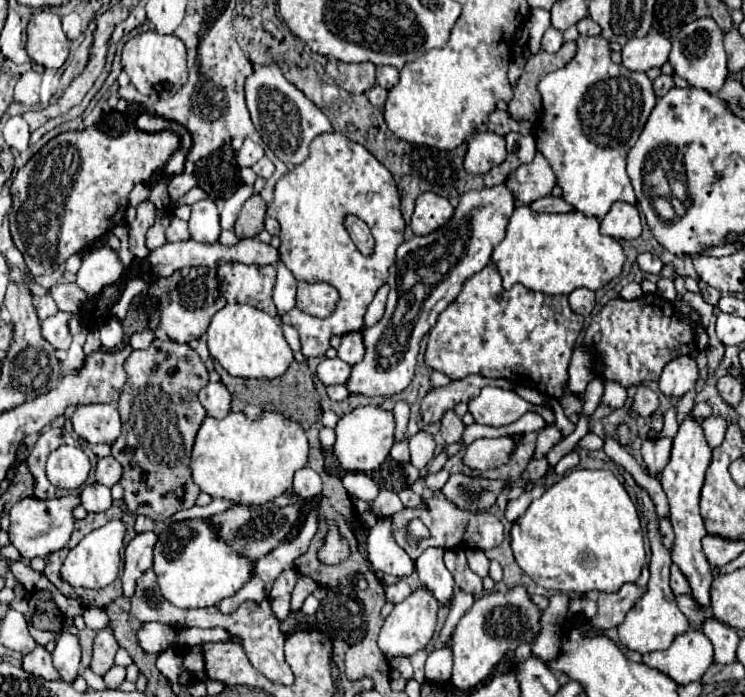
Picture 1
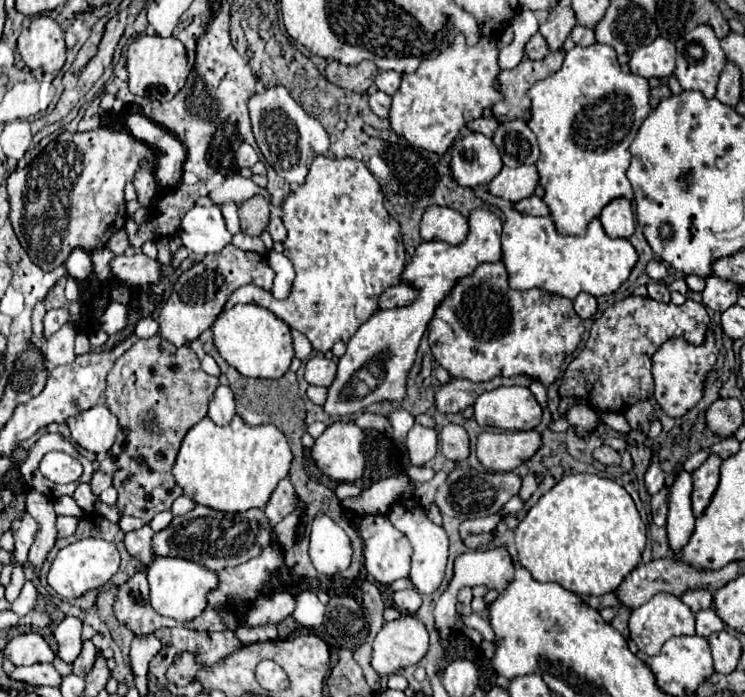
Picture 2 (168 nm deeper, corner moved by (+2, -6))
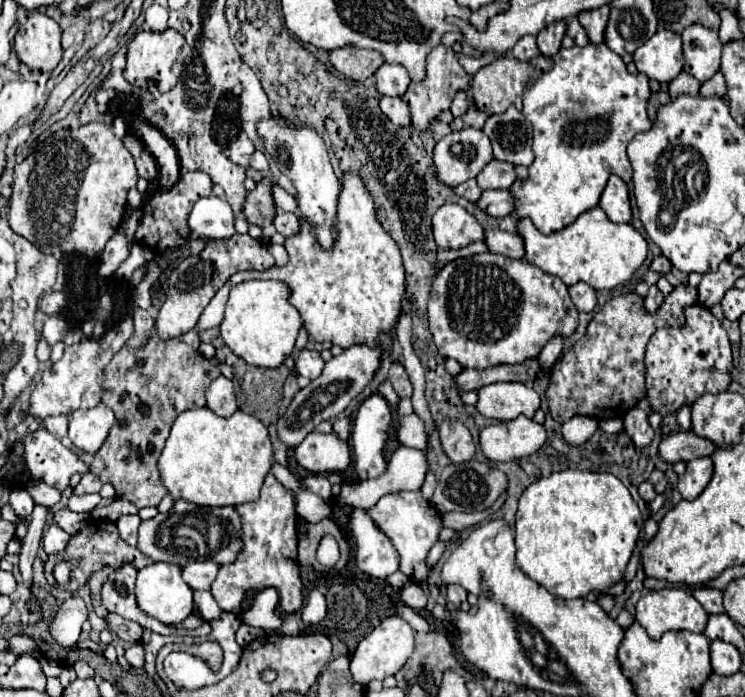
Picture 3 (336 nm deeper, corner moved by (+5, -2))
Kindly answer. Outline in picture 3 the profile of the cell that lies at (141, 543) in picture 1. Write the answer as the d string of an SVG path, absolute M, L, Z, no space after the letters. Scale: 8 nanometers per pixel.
M132 514L132 516L120 516L120 520L116 520L116 528L118 528L118 534L132 546L136 546L138 542L138 526L140 526L140 518L138 514Z

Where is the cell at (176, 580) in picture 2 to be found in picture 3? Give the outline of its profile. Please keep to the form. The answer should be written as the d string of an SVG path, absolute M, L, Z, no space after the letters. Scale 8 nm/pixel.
M154 562L150 566L144 566L138 570L136 578L136 604L142 612L148 616L160 620L162 624L178 624L186 620L186 616L192 614L192 590L190 586L182 580L180 566L176 564L166 564L166 562Z

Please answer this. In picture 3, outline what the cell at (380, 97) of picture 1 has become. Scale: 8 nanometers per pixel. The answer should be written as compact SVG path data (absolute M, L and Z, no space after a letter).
M382 96L380 108L382 108L382 112L384 112L396 126L410 126L410 112L408 112L408 106L404 104L402 98Z

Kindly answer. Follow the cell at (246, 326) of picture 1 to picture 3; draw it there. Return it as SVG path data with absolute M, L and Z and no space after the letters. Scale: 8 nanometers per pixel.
M250 280L250 282L242 282L242 284L234 286L230 290L224 320L220 324L220 332L222 332L222 338L228 344L228 348L252 366L278 368L294 352L296 336L298 336L300 328L304 326L298 310L290 304L288 298L290 298L290 288L280 280Z

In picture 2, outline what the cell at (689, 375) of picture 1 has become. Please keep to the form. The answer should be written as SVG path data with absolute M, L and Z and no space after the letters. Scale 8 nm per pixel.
M709 332L707 342L701 346L687 344L685 340L671 338L667 340L655 354L653 354L653 378L655 378L655 398L659 406L669 416L683 416L687 410L691 410L703 396L703 380L705 374L711 370L715 362L715 338Z

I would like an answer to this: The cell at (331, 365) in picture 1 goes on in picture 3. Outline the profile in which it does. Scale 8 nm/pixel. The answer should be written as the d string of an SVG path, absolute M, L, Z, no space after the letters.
M300 350L294 356L294 366L296 366L296 370L298 370L300 376L304 376L308 380L314 380L314 378L318 378L322 374L324 360L314 350Z

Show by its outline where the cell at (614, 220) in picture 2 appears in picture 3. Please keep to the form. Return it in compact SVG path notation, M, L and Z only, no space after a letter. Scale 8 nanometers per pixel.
M620 176L608 178L608 184L600 196L600 208L606 212L606 216L612 222L630 222L632 220L628 186L624 180L620 180Z

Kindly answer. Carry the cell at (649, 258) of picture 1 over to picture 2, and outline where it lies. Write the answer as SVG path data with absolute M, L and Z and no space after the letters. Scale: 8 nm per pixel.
M651 260L649 264L647 264L647 276L651 278L651 280L655 280L655 282L661 282L663 278L667 278L667 268L665 268L665 264L661 262L661 260Z

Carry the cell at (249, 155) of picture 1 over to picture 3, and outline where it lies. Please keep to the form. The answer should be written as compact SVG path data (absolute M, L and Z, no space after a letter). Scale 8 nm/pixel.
M242 134L242 136L230 146L230 160L232 160L234 164L240 164L240 166L248 168L248 158L252 156L254 150L256 150L256 148L254 148L252 140L250 140L246 134Z

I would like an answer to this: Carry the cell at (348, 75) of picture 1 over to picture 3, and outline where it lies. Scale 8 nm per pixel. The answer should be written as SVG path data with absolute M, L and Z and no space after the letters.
M344 46L330 52L330 62L344 76L352 80L366 80L384 64L384 56L376 50L360 50L354 46Z

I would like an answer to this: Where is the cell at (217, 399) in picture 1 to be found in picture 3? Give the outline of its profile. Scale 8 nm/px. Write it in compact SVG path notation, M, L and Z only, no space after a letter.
M218 376L216 380L212 380L212 384L206 390L206 400L208 400L208 408L218 414L218 416L232 416L238 406L236 406L236 396L234 396L234 386L232 380Z

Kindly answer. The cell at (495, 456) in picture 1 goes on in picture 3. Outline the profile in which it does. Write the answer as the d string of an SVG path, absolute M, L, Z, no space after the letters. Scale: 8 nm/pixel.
M518 416L508 422L498 422L482 430L480 446L486 458L496 462L518 460L540 450L546 442L546 430L542 424Z

